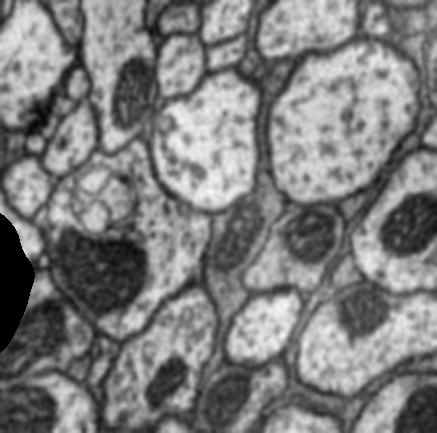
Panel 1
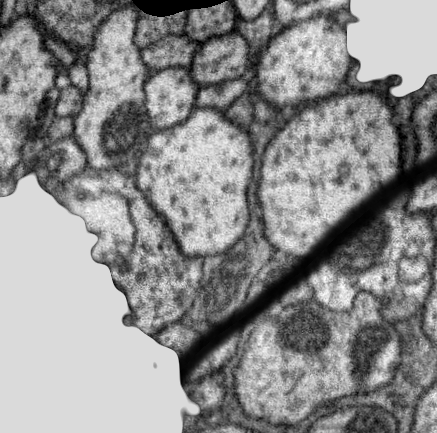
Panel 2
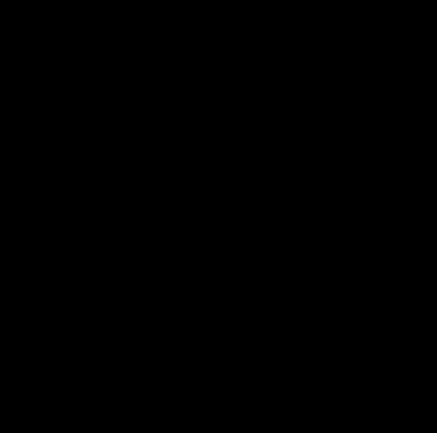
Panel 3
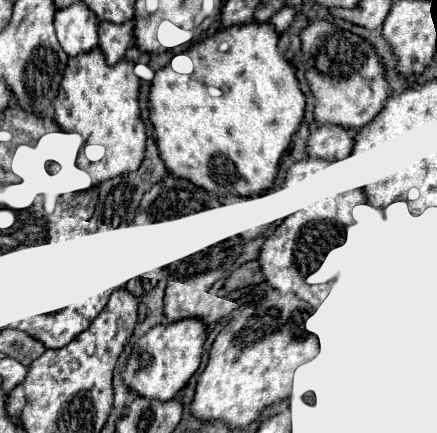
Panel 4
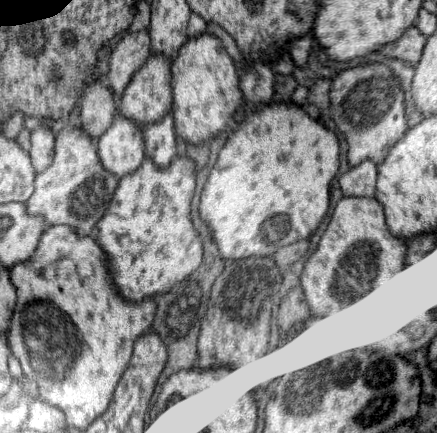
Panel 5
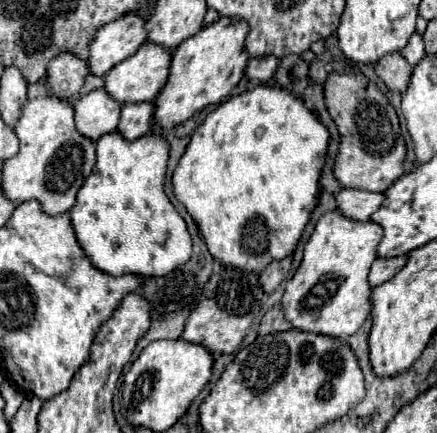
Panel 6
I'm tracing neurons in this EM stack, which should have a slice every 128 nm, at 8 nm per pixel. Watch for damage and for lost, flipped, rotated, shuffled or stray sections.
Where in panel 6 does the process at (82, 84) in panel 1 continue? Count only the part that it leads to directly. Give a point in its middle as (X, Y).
(13, 90)

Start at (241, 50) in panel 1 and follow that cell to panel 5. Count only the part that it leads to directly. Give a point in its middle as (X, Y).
(161, 142)

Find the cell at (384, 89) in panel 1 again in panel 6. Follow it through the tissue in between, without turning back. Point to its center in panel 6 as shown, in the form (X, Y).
(248, 170)

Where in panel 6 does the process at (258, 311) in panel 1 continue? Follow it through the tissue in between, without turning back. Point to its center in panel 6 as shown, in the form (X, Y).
(157, 388)

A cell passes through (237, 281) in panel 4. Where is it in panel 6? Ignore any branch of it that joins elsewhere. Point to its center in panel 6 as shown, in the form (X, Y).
(274, 321)

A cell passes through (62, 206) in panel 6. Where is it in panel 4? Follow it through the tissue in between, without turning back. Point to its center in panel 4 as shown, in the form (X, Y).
(32, 59)

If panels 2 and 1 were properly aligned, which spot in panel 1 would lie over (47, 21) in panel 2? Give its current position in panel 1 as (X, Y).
(48, 12)

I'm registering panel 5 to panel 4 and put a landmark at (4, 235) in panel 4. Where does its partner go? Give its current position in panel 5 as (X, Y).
(56, 346)

